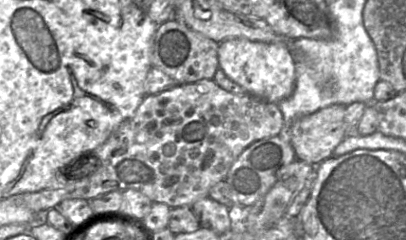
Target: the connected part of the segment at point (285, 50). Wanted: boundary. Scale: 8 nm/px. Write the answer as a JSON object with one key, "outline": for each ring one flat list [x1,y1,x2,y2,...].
{"outline":[[242,38,219,43,219,68,226,76,243,87,246,93,278,104,292,95,295,89,295,55,286,44,255,42]]}

